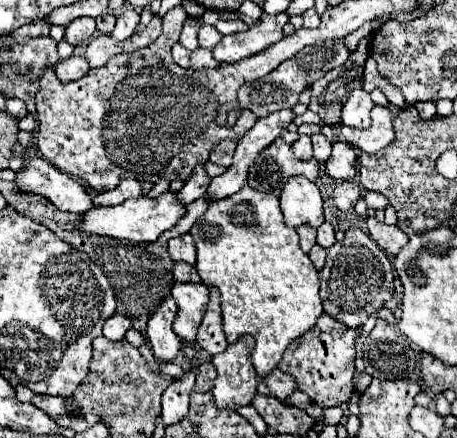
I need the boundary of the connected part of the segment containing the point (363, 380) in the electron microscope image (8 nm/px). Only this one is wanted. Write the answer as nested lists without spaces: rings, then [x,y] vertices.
[[[356,371],[353,376],[355,392],[363,393],[365,389],[370,385],[371,381],[372,381],[371,375],[367,374],[364,371],[362,372]]]

